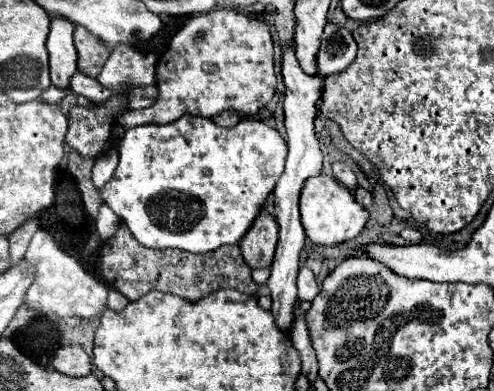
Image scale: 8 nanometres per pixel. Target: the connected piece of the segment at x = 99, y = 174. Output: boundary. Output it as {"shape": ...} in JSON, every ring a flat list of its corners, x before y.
{"shape":[[112,147,112,149,108,151,108,155,102,155,100,159,96,159,96,165,94,165,94,169,92,169,94,185,96,185,96,187,102,187,102,185,110,179,110,175,114,173,116,165,118,165,118,149]]}

